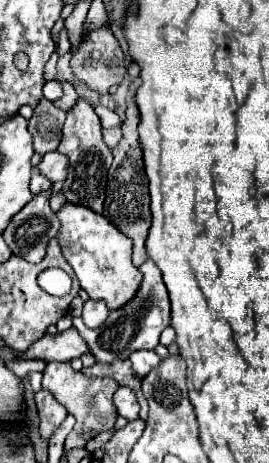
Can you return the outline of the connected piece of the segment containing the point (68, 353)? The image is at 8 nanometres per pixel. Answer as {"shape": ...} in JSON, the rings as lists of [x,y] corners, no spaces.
{"shape":[[[69,328],[65,332],[57,332],[57,334],[43,334],[39,340],[35,340],[35,344],[21,352],[19,356],[23,360],[57,360],[57,362],[69,362],[73,358],[83,356],[85,352],[89,352],[85,340],[79,336],[79,332],[75,328]]]}

